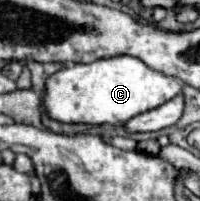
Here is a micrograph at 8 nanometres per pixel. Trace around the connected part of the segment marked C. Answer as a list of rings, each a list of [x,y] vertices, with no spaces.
[[[115,56],[97,60],[91,64],[71,64],[51,74],[43,92],[43,112],[57,122],[71,124],[113,124],[121,126],[137,114],[149,112],[177,94],[181,94],[183,82],[173,76],[165,76],[147,68],[139,58]]]

